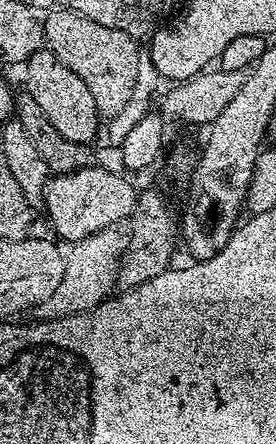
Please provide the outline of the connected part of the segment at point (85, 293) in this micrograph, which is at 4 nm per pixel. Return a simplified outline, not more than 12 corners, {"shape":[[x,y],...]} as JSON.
{"shape":[[119,228],[70,247],[36,319],[84,314],[116,289],[127,238]]}

